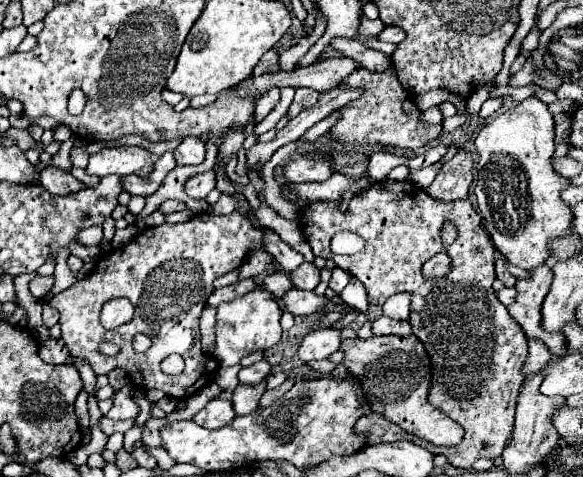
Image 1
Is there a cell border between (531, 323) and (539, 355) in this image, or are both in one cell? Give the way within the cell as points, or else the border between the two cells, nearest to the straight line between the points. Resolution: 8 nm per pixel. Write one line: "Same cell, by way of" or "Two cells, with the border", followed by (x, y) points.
Two cells, with the border (528, 339), (539, 339), (540, 341), (542, 341), (544, 345), (546, 345), (546, 347), (549, 347), (549, 350), (551, 351), (552, 355)

